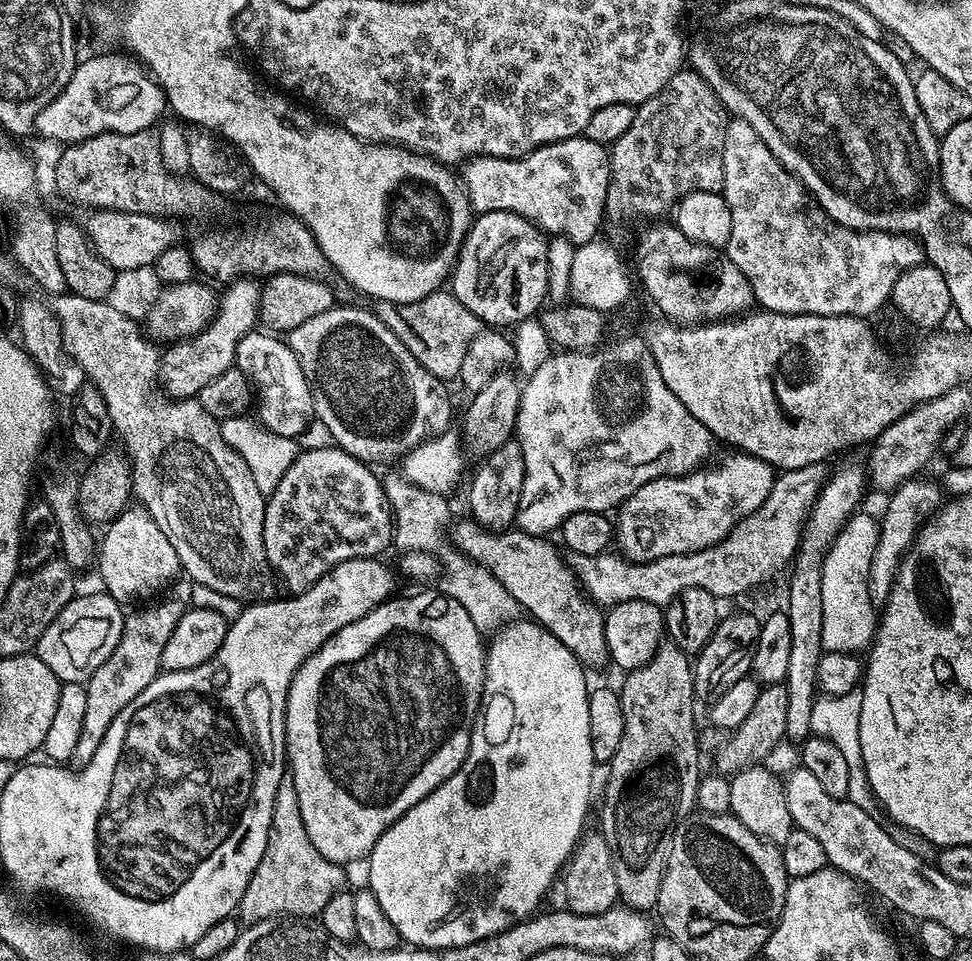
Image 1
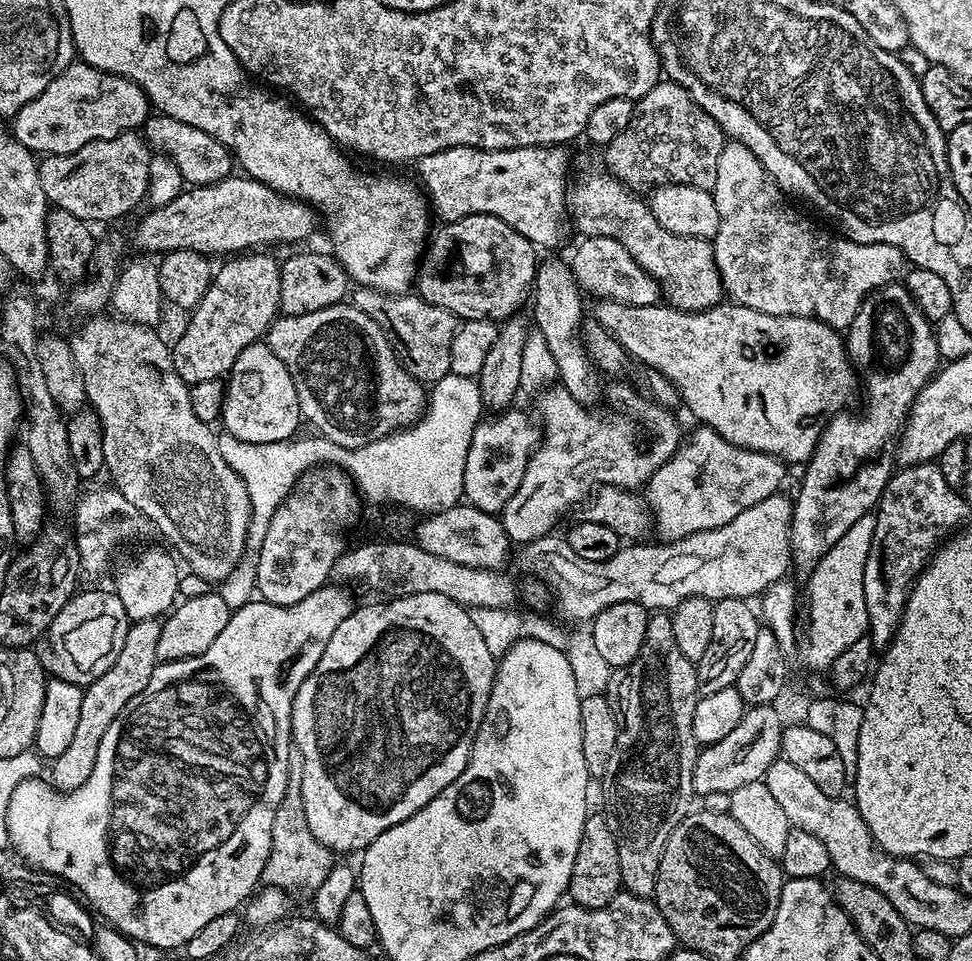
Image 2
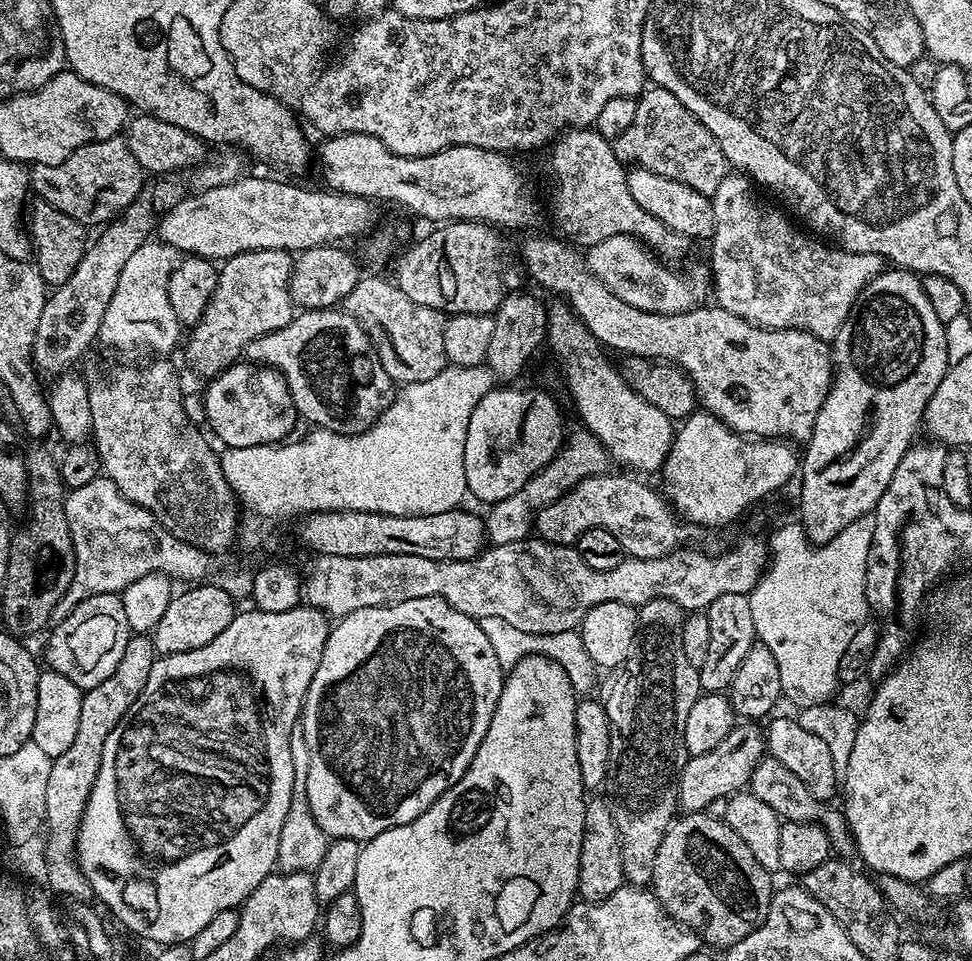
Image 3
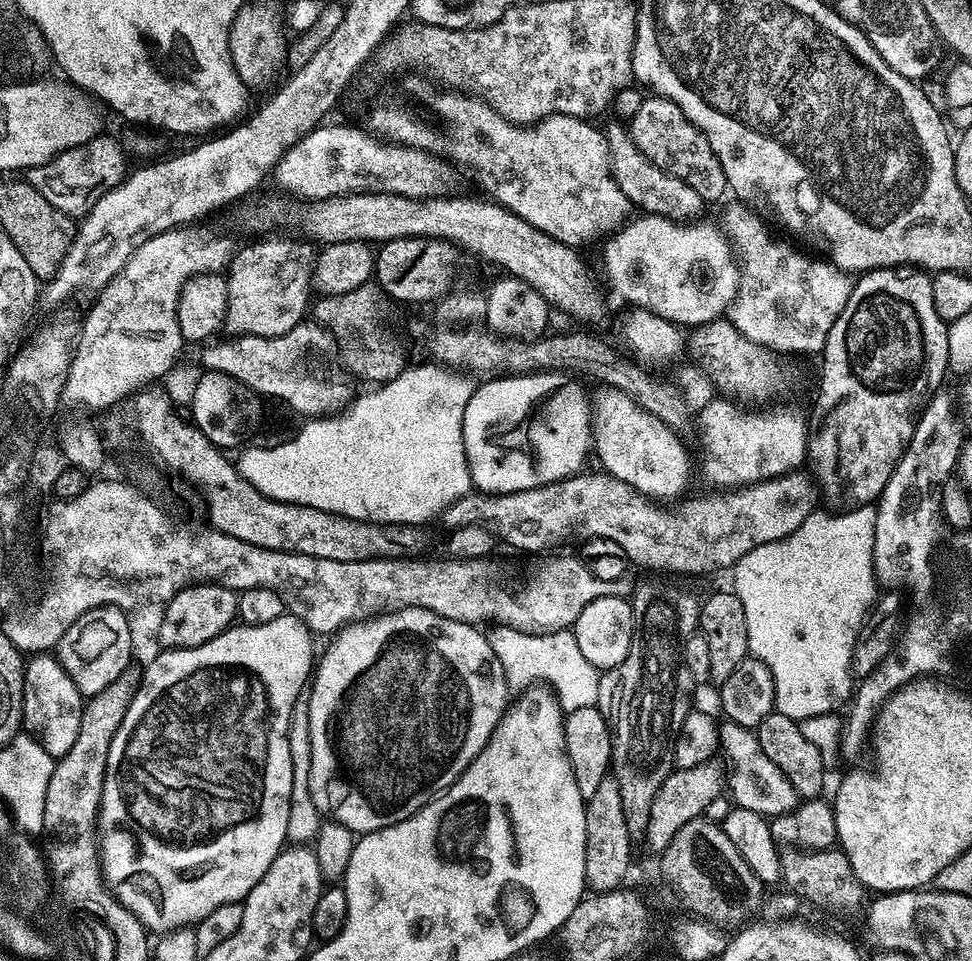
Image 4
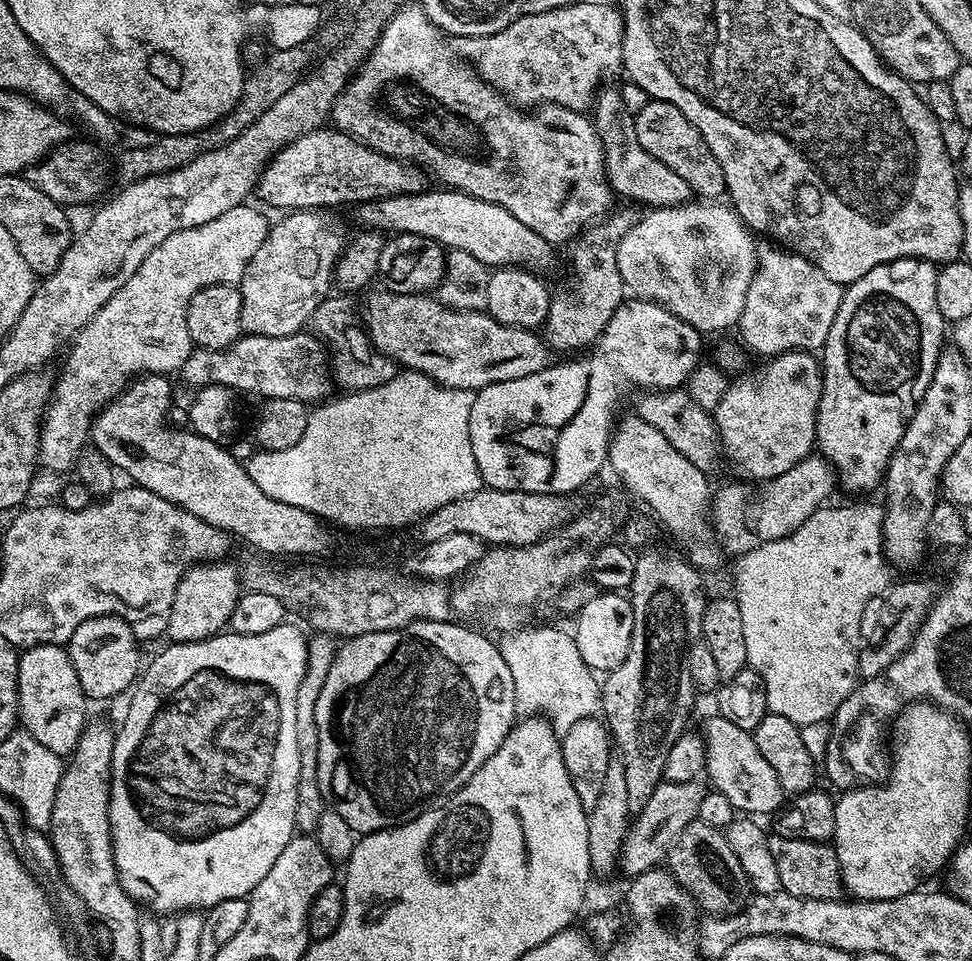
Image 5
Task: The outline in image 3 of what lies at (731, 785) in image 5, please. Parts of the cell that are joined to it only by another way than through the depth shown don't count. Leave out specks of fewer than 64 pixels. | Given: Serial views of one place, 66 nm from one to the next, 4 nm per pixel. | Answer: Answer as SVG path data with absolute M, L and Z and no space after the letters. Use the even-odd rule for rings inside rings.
M771 758L761 760L760 765L752 772L750 791L758 798L762 798L762 802L766 802L766 806L770 806L770 810L779 814L781 821L806 822L810 820L822 825L832 843L832 851L837 857L848 858L853 855L852 832L848 829L843 811L831 803L814 798L814 794L810 794L810 790L806 790L803 782L796 775L790 774L790 770L786 770L786 766L782 766L782 762Z

